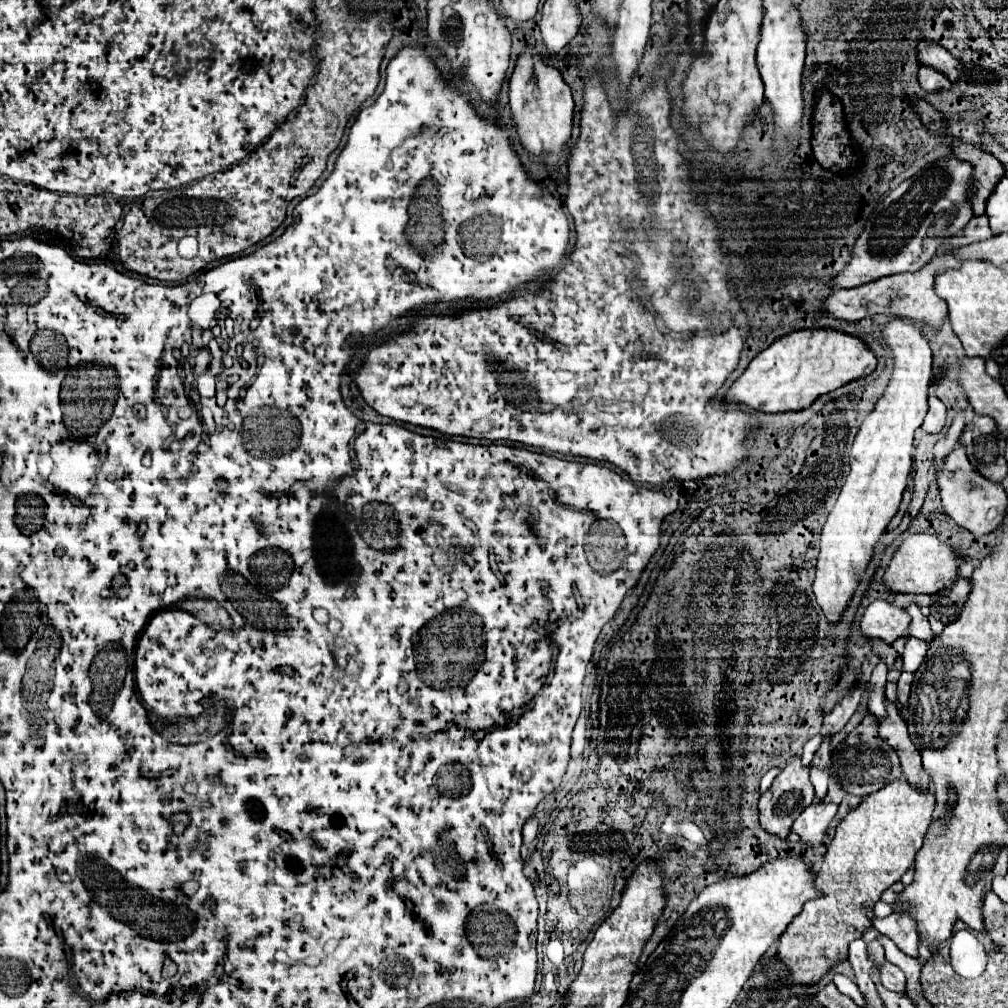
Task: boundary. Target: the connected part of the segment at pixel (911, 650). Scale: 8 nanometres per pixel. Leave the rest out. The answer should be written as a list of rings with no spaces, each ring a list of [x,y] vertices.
[[[909,638],[905,644],[905,652],[903,652],[903,670],[905,672],[917,672],[917,668],[921,666],[921,662],[925,660],[929,650],[929,644],[917,638]]]

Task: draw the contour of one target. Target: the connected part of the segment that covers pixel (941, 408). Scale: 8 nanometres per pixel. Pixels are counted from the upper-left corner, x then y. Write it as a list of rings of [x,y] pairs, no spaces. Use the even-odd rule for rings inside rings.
[[[931,396],[931,398],[929,398],[929,412],[927,412],[925,422],[923,422],[923,426],[921,426],[923,432],[927,432],[927,434],[937,434],[937,432],[941,432],[943,426],[945,426],[945,418],[947,418],[947,408],[945,408],[945,404],[943,404],[939,398]]]

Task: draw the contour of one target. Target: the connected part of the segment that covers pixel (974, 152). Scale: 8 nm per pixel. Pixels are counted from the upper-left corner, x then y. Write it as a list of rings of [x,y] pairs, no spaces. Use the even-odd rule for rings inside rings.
[[[957,138],[951,142],[951,150],[957,160],[965,160],[973,166],[973,182],[971,182],[969,194],[971,194],[973,216],[981,216],[981,214],[985,214],[985,200],[993,192],[993,186],[1005,174],[1003,164],[997,158],[989,156],[989,152],[985,152],[973,144],[965,144]]]

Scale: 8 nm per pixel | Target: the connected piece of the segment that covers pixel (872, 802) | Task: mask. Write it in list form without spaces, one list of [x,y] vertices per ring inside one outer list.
[[[903,778],[871,794],[843,818],[817,872],[817,888],[823,896],[805,902],[803,912],[779,938],[775,958],[789,970],[779,986],[813,986],[835,964],[847,960],[849,944],[873,926],[873,906],[881,900],[881,894],[899,882],[915,862],[933,810],[935,796],[917,792]]]

